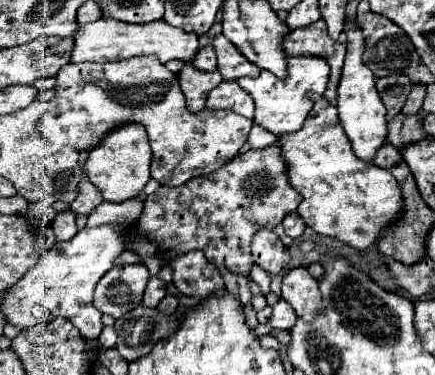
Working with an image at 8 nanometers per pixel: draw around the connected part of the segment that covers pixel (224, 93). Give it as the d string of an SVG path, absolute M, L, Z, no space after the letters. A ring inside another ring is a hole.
M221 82L217 88L209 92L207 108L233 110L245 118L253 118L253 98L237 84L237 82Z

